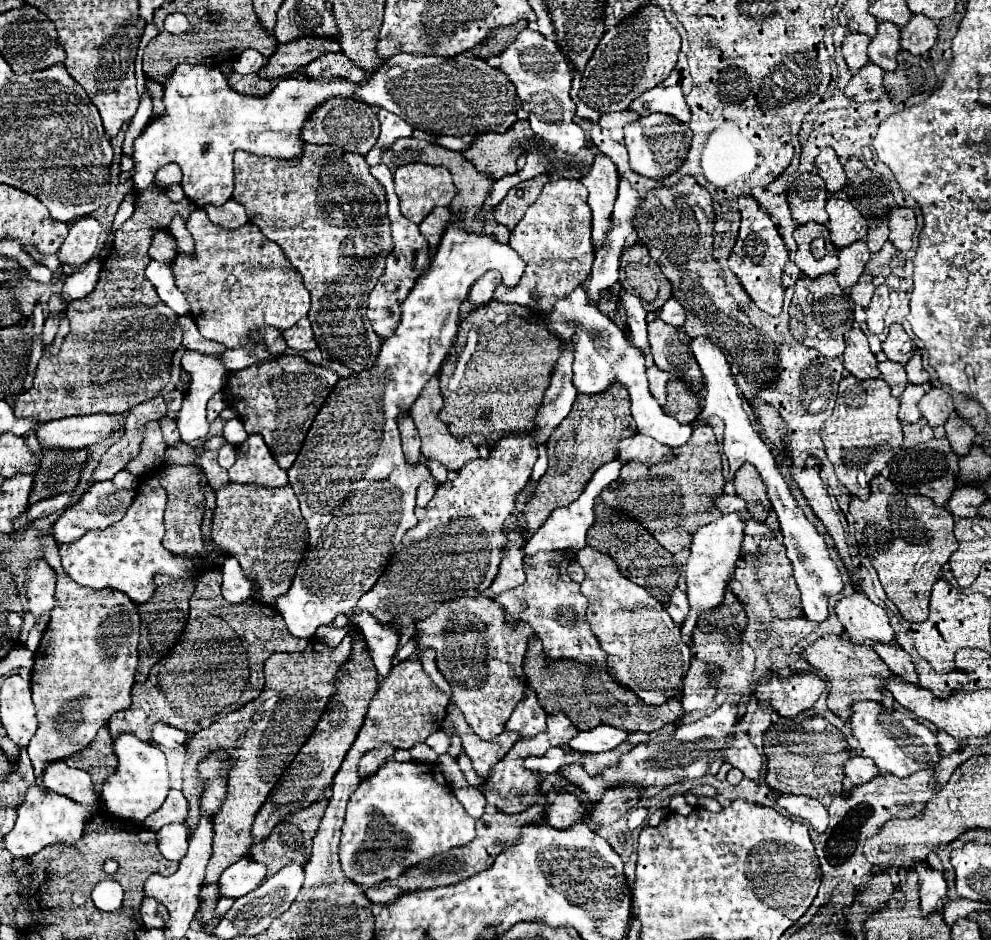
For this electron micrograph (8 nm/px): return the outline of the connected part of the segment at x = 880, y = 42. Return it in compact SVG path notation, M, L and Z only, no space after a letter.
M881 22L875 38L869 44L869 60L881 66L885 72L897 68L895 56L901 48L899 40L901 40L901 30L891 22Z

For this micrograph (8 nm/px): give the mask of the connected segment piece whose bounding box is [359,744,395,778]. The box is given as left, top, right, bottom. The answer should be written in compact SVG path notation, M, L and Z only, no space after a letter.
M381 744L381 746L373 748L371 752L367 752L367 756L361 758L361 764L359 764L359 776L361 776L361 778L373 776L373 774L377 772L377 768L379 768L387 758L393 756L393 752L395 752L395 748L389 746L389 744Z

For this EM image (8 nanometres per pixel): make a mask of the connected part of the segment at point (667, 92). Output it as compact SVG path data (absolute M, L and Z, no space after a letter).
M655 86L647 90L643 96L635 98L629 106L633 112L639 116L649 116L651 112L663 112L669 114L681 122L691 120L691 110L685 102L685 96L681 88L665 88L665 86Z

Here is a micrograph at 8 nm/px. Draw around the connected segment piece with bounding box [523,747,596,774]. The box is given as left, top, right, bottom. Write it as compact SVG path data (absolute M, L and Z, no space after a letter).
M551 747L542 757L528 757L523 761L525 768L543 773L556 773L562 766L573 763L582 765L582 759L596 753L566 751L561 747Z

